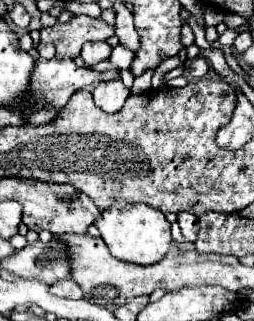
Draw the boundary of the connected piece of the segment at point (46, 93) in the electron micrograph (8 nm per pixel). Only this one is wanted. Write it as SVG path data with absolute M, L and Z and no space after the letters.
M53 57L37 61L31 85L35 93L39 93L39 97L47 97L51 105L65 107L67 99L75 91L93 85L95 77L99 77L99 71L87 67L79 69L73 59Z

